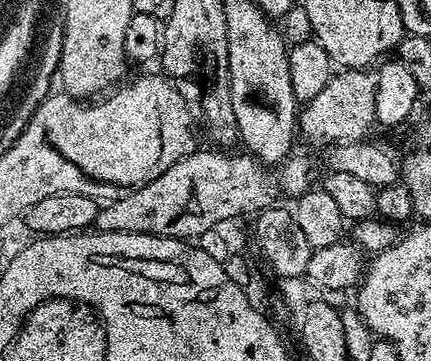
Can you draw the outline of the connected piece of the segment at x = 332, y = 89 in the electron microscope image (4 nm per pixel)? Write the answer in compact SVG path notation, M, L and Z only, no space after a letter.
M338 71L331 76L330 81L320 91L320 95L313 97L311 101L301 106L300 116L296 122L297 128L304 136L316 141L323 147L331 147L340 144L352 144L354 142L365 142L371 135L370 128L375 128L374 103L372 100L372 77L366 71Z

